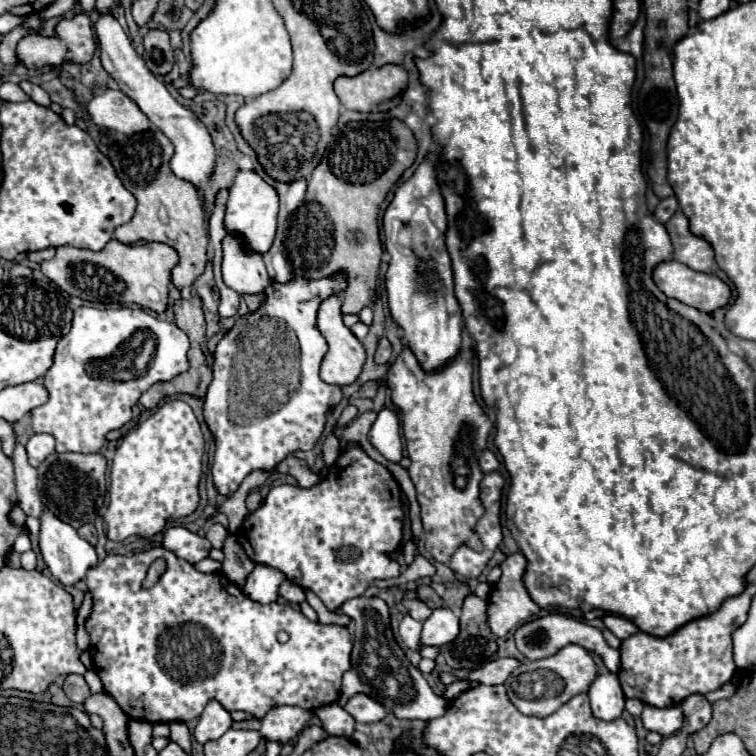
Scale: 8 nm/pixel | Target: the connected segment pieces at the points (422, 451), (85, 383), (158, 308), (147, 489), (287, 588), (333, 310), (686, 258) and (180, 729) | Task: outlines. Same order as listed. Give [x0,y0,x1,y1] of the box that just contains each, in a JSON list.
[[387,348,493,564],[31,308,189,452],[41,240,179,312],[105,400,203,540],[279,580,305,604],[317,296,365,386],[665,210,715,274],[169,722,191,750]]

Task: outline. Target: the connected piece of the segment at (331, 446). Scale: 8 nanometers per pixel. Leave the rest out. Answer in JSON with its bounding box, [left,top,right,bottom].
[322,433,340,467]

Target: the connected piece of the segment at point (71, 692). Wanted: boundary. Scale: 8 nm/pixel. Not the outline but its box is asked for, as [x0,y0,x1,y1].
[63,674,91,704]

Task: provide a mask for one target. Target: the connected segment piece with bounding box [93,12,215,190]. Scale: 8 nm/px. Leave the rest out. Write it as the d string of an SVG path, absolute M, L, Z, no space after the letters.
M99 14L97 22L93 24L95 34L97 34L97 44L101 50L101 64L107 70L107 74L119 84L121 92L125 92L139 108L141 112L151 120L153 126L157 126L175 146L175 154L171 158L171 170L175 176L189 180L201 190L201 182L207 180L213 174L215 168L215 148L211 142L211 136L207 128L201 124L201 120L187 108L183 108L165 88L163 82L159 82L149 68L145 66L143 58L135 52L131 40L127 38L125 30L117 22L113 14Z

